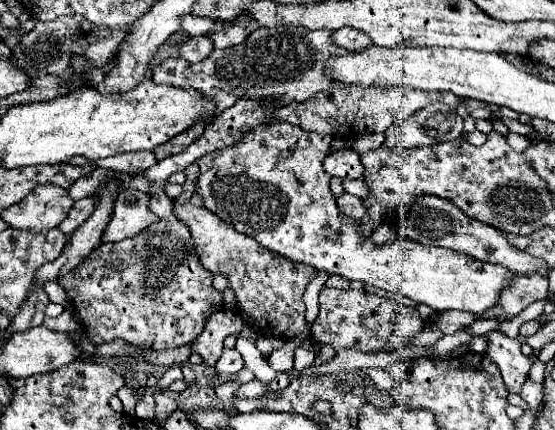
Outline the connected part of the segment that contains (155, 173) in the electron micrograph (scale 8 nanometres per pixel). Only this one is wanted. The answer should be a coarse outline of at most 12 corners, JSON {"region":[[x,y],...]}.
{"region":[[239,99],[143,171],[159,221],[57,279],[95,345],[195,341],[223,293],[167,177],[273,111]]}

